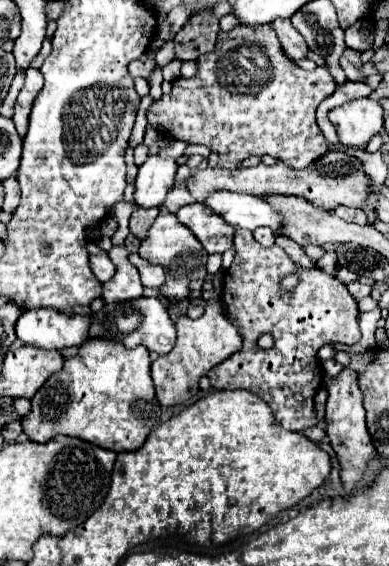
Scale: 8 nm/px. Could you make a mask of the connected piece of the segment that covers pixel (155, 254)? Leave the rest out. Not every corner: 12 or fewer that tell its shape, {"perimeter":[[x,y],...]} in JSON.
{"perimeter":[[160,212],[138,254],[166,272],[178,304],[204,280],[208,252],[174,214]]}

